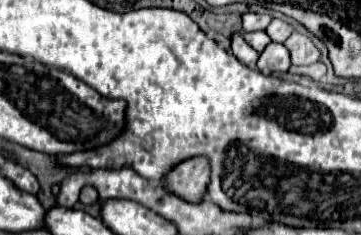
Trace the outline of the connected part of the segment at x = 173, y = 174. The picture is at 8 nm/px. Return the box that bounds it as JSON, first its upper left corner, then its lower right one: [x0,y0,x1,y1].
[167,158,209,202]

